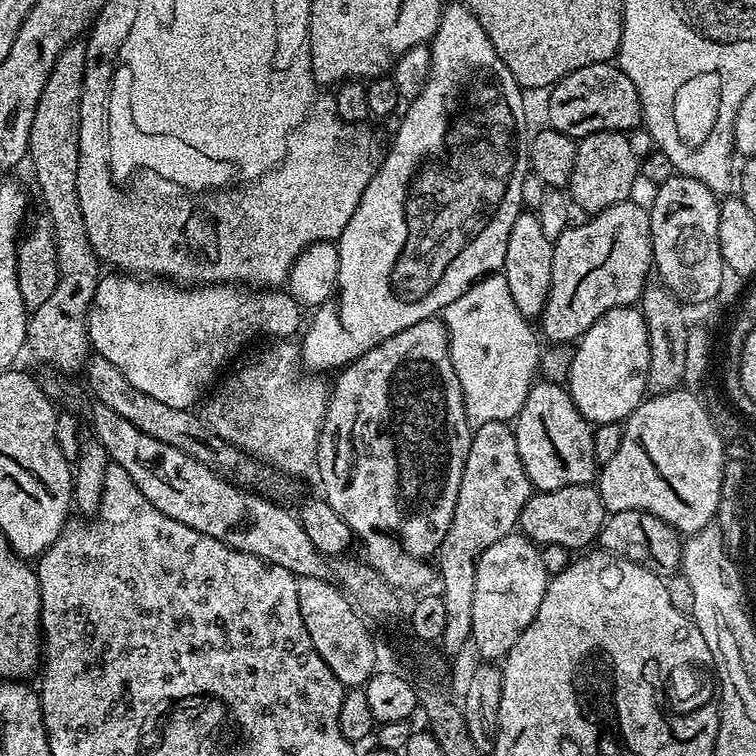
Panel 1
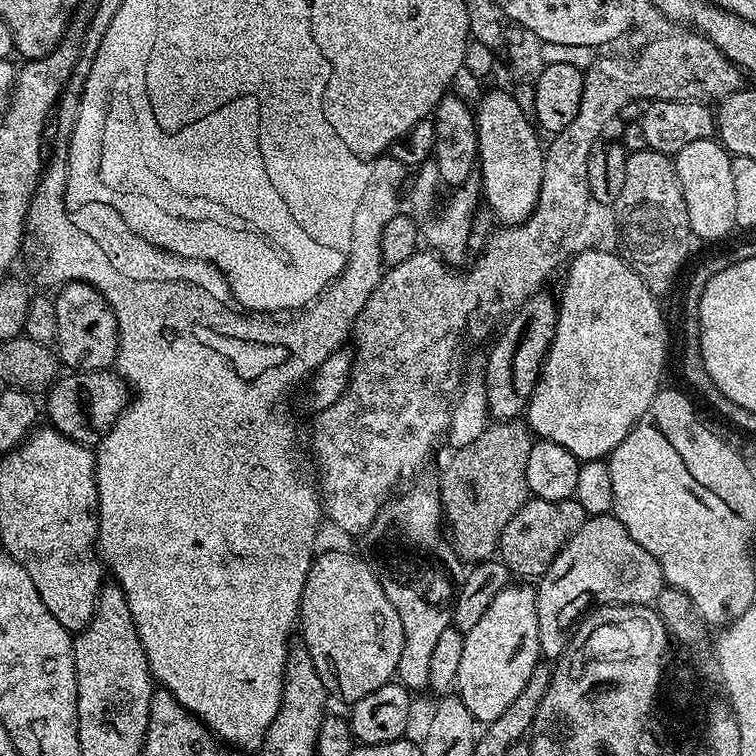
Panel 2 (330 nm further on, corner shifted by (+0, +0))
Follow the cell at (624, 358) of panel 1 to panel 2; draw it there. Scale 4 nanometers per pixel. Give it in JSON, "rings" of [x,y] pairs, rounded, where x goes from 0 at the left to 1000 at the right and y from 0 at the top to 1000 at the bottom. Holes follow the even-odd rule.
{"rings":[[[767,331],[755,340],[750,351],[751,361],[746,365],[746,377],[738,385],[738,411],[735,415],[735,440],[730,448],[730,456],[725,470],[720,472],[720,483],[714,485],[714,499],[704,517],[704,525],[698,528],[696,541],[696,560],[713,581],[738,585],[738,590],[749,590],[754,601],[771,611],[775,608],[799,608],[808,603],[810,597],[820,589],[823,579],[833,574],[833,569],[854,548],[854,537],[865,532],[868,520],[876,512],[873,501],[878,497],[878,475],[884,471],[884,434],[878,430],[878,418],[873,414],[874,398],[864,392],[862,385],[849,373],[849,368],[837,357],[824,337],[815,333],[798,333],[796,331]]]}

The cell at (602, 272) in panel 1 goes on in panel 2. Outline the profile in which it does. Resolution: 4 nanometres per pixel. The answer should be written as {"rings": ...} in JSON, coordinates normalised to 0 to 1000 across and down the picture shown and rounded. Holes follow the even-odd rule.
{"rings":[[[709,384],[694,402],[671,419],[672,430],[663,437],[656,456],[647,463],[646,483],[638,493],[646,548],[652,557],[681,556],[694,549],[698,528],[704,525],[714,499],[714,485],[720,483],[720,472],[725,470],[735,440],[737,411],[737,393]]]}

